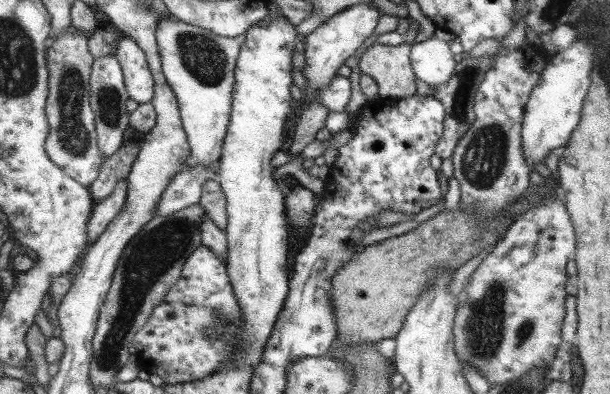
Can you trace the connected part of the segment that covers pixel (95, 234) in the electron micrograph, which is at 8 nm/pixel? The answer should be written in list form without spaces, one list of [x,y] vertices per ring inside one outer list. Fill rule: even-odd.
[[[119,180],[117,188],[107,199],[97,201],[93,208],[93,216],[89,222],[89,245],[88,251],[101,239],[113,219],[123,210],[125,198],[127,198],[128,180]]]

